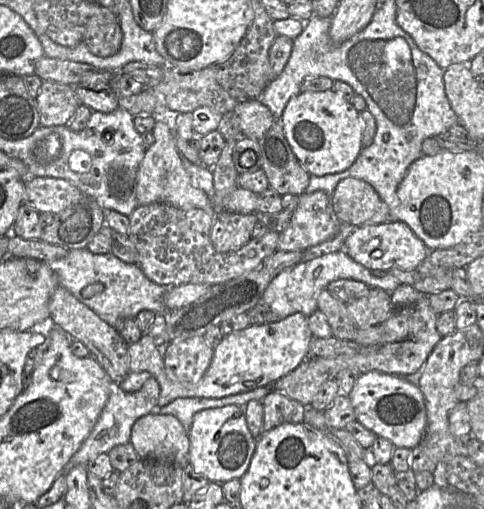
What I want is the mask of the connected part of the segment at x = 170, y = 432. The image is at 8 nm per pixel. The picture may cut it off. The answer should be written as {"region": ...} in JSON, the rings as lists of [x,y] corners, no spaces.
{"region":[[[152,412],[133,425],[130,443],[139,459],[168,462],[184,468],[189,463],[189,438],[172,415]]]}

